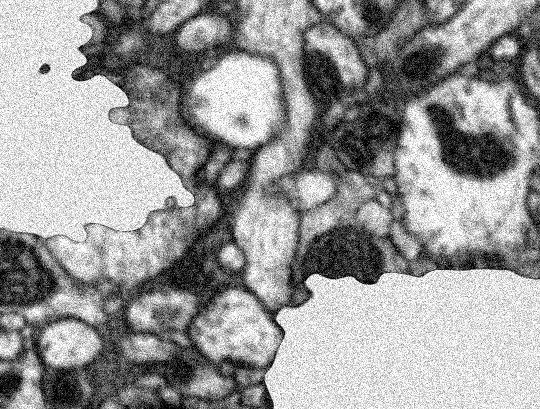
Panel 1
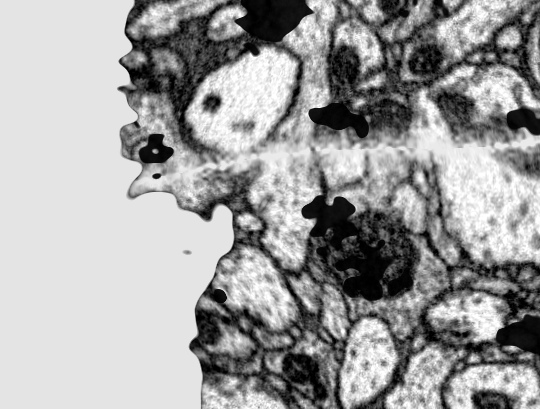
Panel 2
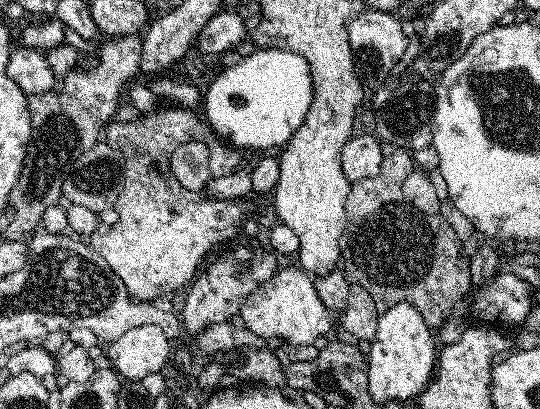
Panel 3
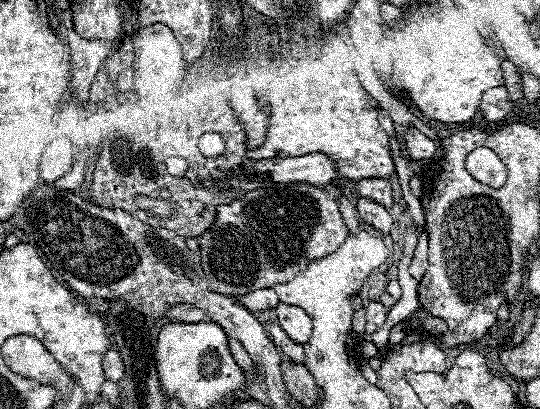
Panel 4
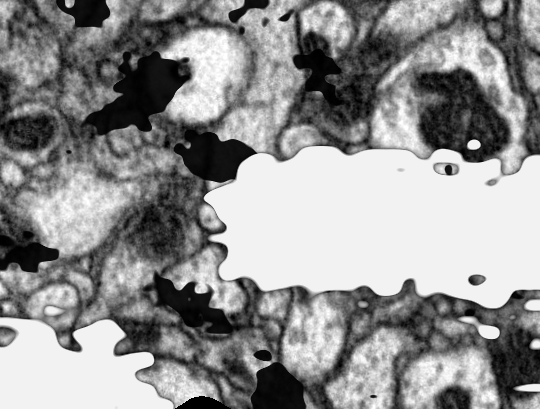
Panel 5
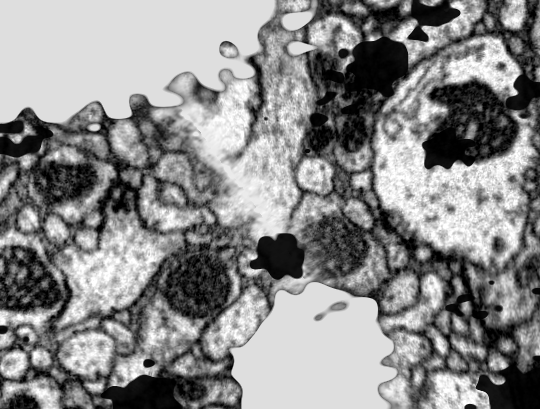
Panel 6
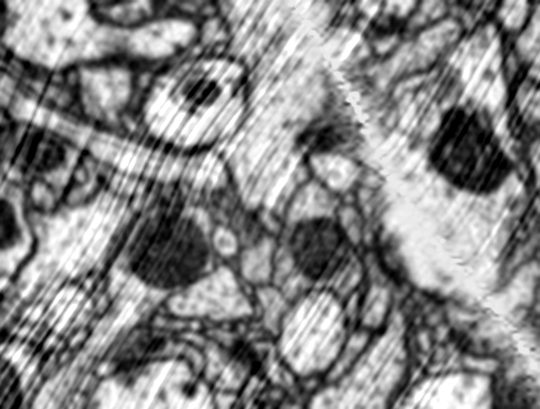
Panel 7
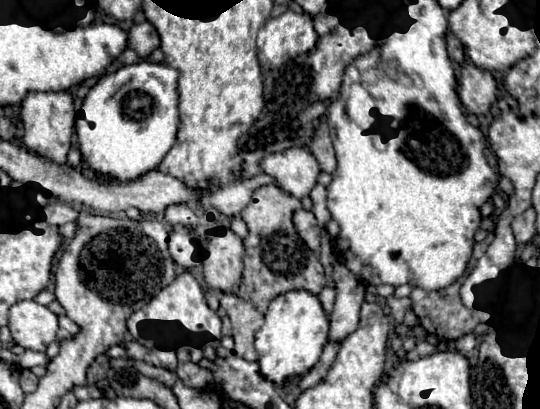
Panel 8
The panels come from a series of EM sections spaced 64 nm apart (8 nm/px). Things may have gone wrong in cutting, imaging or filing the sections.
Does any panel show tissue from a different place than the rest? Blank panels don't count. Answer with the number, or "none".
4

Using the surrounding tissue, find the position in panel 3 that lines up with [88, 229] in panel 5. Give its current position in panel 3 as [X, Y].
[166, 267]

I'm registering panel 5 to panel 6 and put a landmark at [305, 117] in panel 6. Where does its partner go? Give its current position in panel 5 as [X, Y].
[294, 88]

